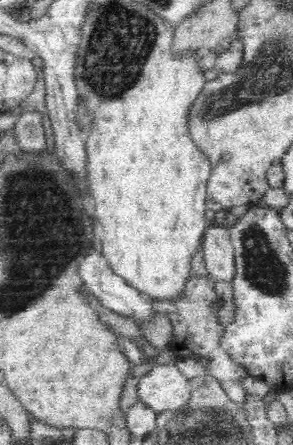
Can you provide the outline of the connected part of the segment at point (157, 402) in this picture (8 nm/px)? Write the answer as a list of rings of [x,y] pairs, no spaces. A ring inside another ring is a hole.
[[[159,363],[139,378],[136,393],[138,402],[159,414],[181,410],[192,397],[192,384],[175,364]]]

